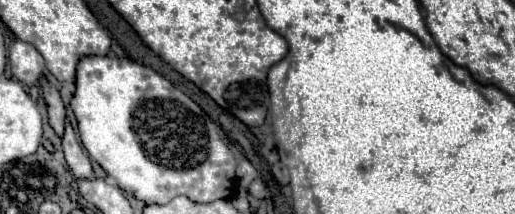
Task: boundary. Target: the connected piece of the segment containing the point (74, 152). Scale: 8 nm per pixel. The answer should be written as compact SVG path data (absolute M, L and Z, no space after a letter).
M69 119L65 121L65 133L61 137L63 141L63 151L65 151L65 159L67 159L67 165L71 169L71 173L79 179L91 179L93 177L93 169L91 169L91 161L85 153L85 149L81 147Z

